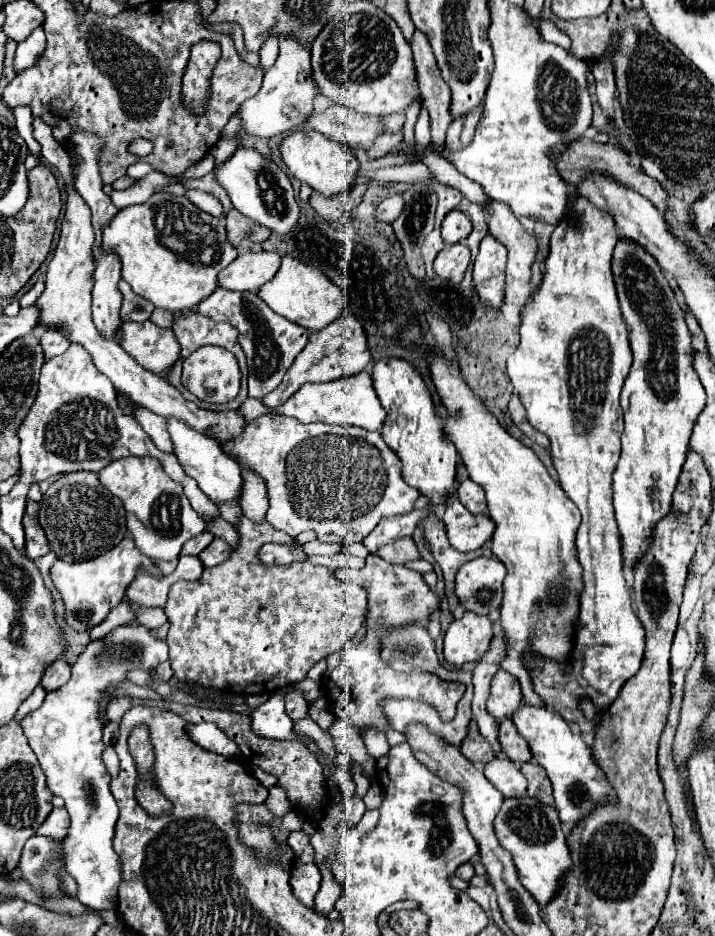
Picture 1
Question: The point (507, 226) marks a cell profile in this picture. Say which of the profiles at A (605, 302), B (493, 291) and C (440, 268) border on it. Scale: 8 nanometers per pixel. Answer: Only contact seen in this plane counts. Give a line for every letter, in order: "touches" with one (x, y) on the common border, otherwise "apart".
A: touches (528, 299)
B: touches (506, 250)
C: apart

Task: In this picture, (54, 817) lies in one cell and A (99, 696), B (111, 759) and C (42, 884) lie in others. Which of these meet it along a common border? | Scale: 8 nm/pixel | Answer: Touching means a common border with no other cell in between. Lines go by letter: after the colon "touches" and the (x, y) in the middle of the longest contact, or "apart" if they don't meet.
A: touches (69, 821)
B: apart
C: touches (49, 836)

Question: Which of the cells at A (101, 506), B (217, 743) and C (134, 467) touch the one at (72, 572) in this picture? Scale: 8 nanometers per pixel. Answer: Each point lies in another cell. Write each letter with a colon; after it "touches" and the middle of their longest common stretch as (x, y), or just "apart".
A: touches (92, 557)
B: apart
C: touches (139, 549)

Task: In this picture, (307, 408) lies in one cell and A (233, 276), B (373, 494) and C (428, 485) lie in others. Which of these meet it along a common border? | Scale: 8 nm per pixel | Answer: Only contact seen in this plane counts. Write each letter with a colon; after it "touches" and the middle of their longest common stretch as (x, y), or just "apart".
A: apart
B: touches (323, 422)
C: touches (378, 398)

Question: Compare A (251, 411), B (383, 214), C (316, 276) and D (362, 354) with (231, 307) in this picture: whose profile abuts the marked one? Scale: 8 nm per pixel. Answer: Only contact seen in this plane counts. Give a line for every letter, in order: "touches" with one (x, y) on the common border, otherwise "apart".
A: touches (254, 397)
B: apart
C: touches (279, 313)
D: touches (288, 367)

